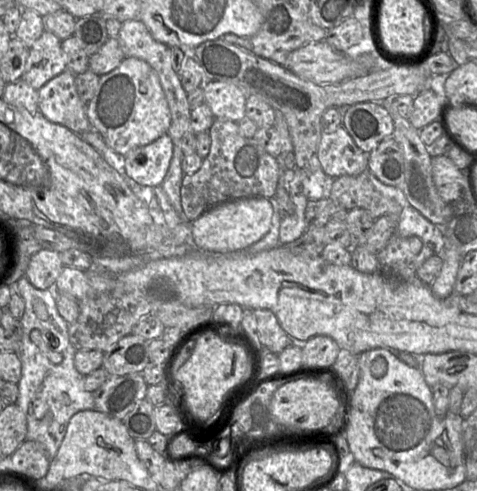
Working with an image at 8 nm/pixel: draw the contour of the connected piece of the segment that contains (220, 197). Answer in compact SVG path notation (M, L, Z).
M216 118L208 134L211 139L210 149L207 156L203 158L201 167L193 174L184 174L182 178L180 198L183 220L193 222L207 210L228 201L256 196L274 197L281 171L275 157L268 154L253 138L244 137L239 130L238 122Z

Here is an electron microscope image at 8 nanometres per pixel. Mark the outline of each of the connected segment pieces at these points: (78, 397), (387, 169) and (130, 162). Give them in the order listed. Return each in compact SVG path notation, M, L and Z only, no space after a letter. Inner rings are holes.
M24 276L11 286L13 292L17 292L25 301L25 312L19 320L21 340L18 355L21 360L21 377L17 382L19 395L16 404L27 417L26 440L39 443L46 450L51 460L56 456L61 446L72 416L79 411L95 409L94 394L85 389L85 376L75 368L74 356L77 349L69 339L69 323L61 317L57 310L55 289L37 289Z
M394 94L381 104L394 119L393 133L369 152L367 170L382 183L399 188L411 207L436 226L444 226L452 217L450 204L438 195L431 177L431 156L421 142L420 135L409 122L414 95Z
M167 134L162 135L155 141L130 149L123 155L124 170L126 175L142 186L160 186L167 174L173 157L174 144Z

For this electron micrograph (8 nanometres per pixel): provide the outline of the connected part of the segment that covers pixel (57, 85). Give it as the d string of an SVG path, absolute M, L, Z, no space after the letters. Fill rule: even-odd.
M65 70L39 90L39 112L49 121L79 134L90 130L85 105L76 89L75 74Z

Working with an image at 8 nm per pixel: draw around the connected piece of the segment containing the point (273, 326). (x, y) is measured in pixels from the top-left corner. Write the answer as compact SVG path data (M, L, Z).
M256 309L252 312L257 321L257 337L263 348L279 354L294 343L282 329L273 312L267 309Z

